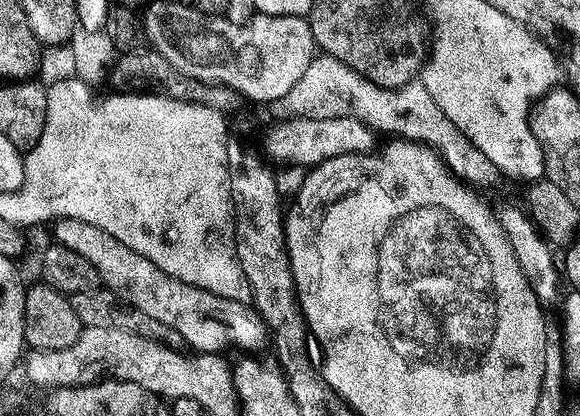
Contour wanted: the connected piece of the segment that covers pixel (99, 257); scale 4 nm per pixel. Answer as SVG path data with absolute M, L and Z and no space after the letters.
M61 218L55 223L55 226L55 241L59 245L78 252L78 256L86 256L86 260L90 260L90 264L94 264L94 268L100 273L101 283L107 289L114 291L125 303L133 302L139 313L174 328L174 332L178 332L178 336L182 336L185 344L189 347L192 345L193 351L224 352L227 346L237 346L240 350L256 350L267 340L268 336L270 337L268 326L260 318L259 312L253 309L249 303L235 302L234 300L226 300L222 296L214 296L202 288L191 286L189 282L183 282L166 272L162 272L162 268L155 266L146 256L134 252L126 244L119 242L110 232L106 232L89 222Z

